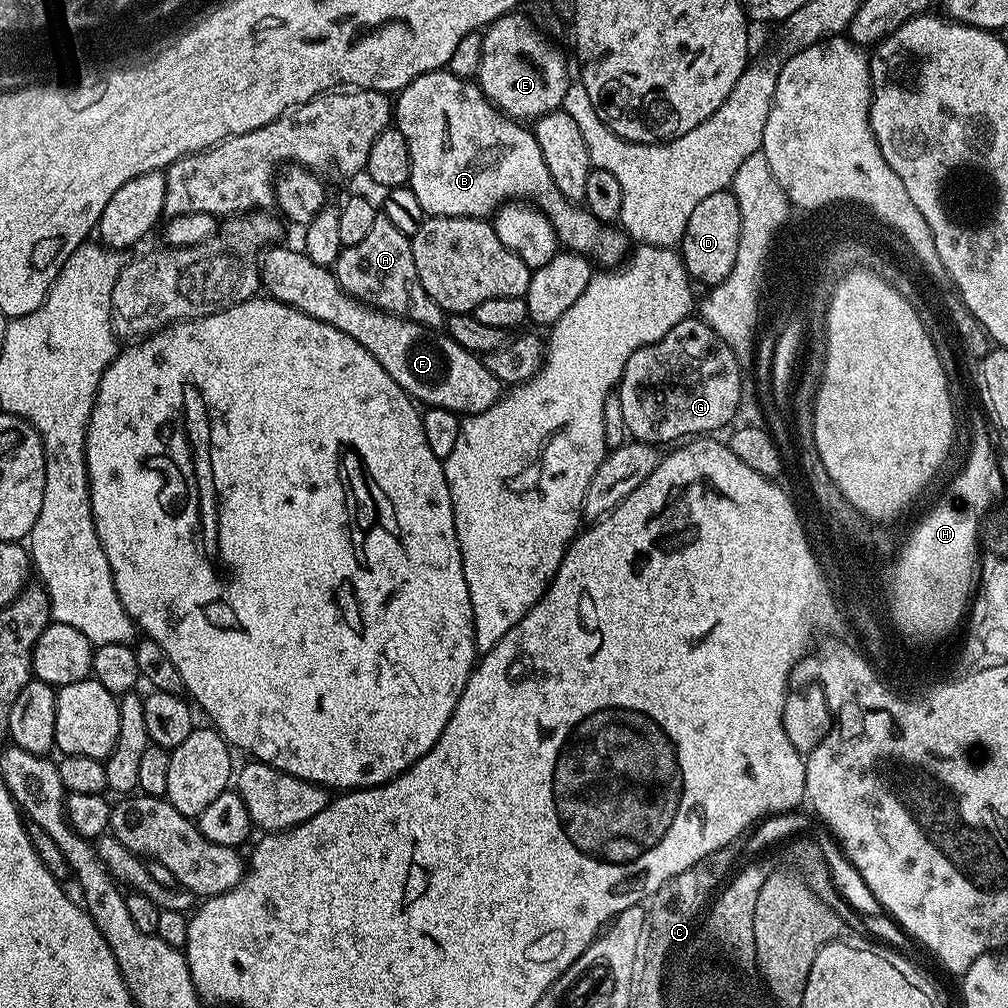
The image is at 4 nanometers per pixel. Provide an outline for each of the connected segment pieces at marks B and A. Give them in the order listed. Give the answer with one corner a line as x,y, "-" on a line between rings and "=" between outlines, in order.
447,70
422,74
401,88
395,97
394,124
399,128
402,138
406,138
406,146
410,146
408,184
418,197
425,217
461,216
483,220
491,217
501,204
522,200
531,202
548,217
556,231
557,241
567,251
587,256
608,270
617,267
629,255
629,237
605,221
594,218
594,214
590,214
587,208
567,200
557,190
550,178
550,170
546,170
546,158
542,158
535,131
528,129
527,132
523,123
504,115
484,97
479,83
=
382,214
374,218
374,227
366,234
366,238
362,238
362,242
354,242
354,246
349,248
341,247
334,271
342,290
363,304
424,324
433,330
445,323
444,309
434,303
426,290
422,290
418,270
414,270
414,250
410,237
402,234
402,230
398,230
398,226
394,226
394,222

